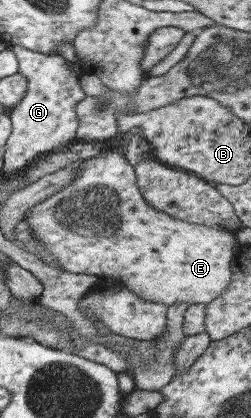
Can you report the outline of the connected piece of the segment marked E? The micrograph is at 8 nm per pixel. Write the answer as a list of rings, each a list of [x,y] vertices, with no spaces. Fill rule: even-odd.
[[[123,139],[119,140],[114,150],[81,161],[77,176],[65,188],[27,208],[21,219],[29,225],[29,233],[41,241],[41,247],[51,253],[53,261],[64,271],[97,277],[99,282],[103,278],[113,280],[120,284],[121,290],[129,289],[141,299],[167,307],[173,303],[205,305],[211,302],[229,284],[235,232],[189,223],[147,205],[137,188],[134,167],[123,157],[126,144]]]

